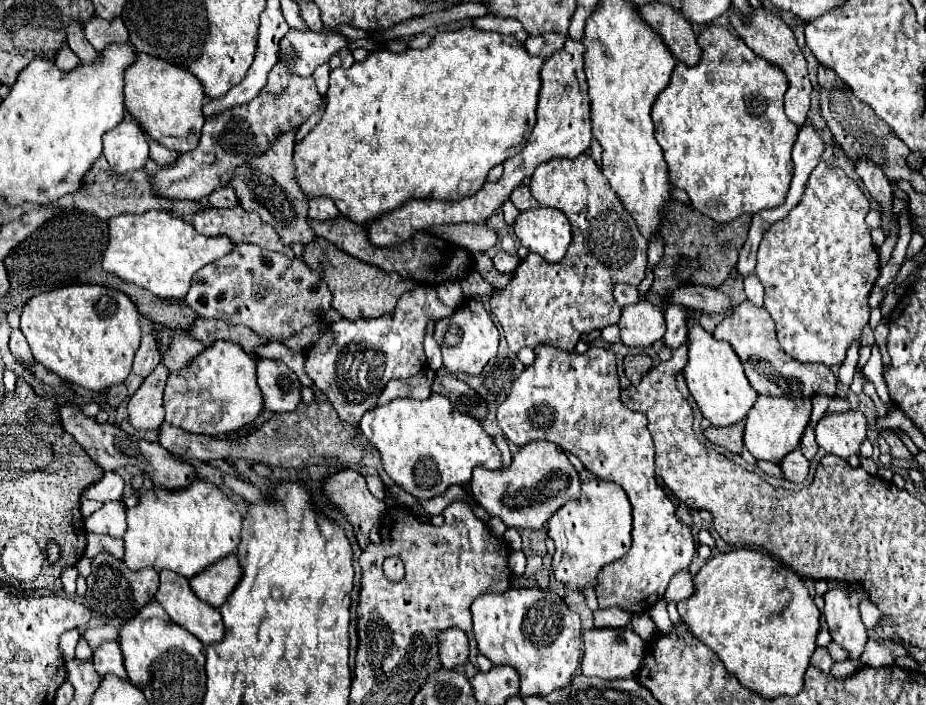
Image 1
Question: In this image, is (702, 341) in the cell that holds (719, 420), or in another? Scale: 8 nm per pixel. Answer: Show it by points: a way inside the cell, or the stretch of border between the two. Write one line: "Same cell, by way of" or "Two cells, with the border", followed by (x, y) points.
Same cell, by way of (711, 381)

